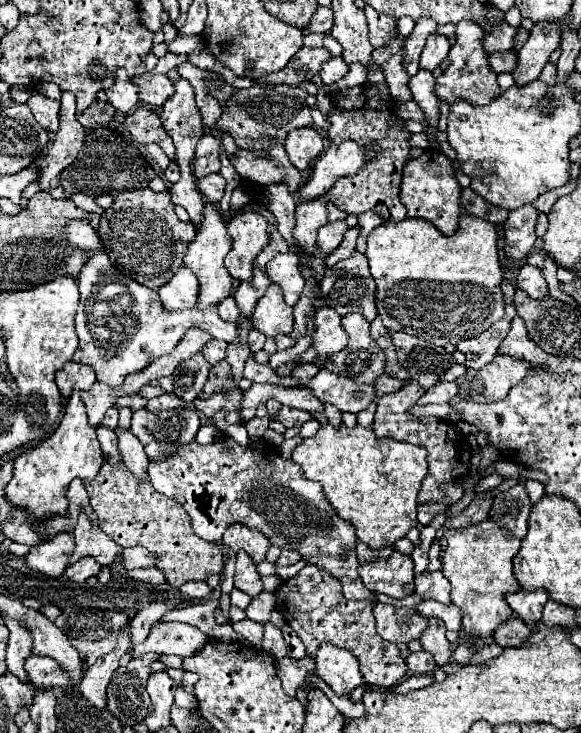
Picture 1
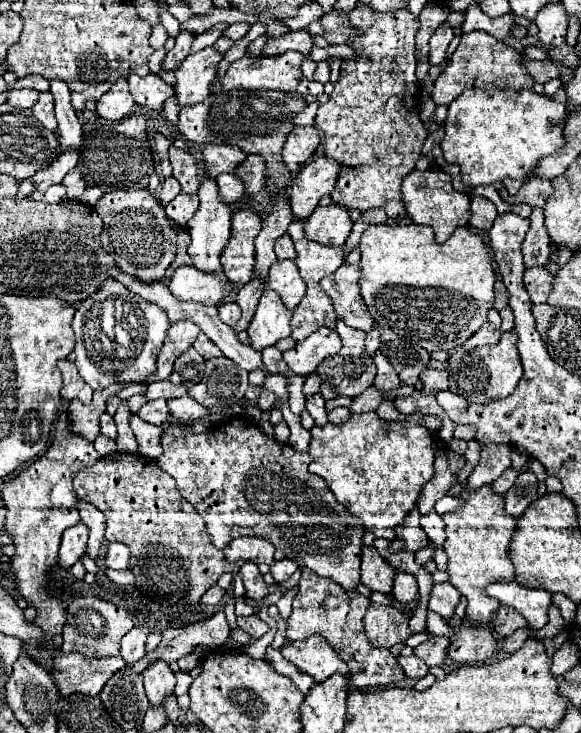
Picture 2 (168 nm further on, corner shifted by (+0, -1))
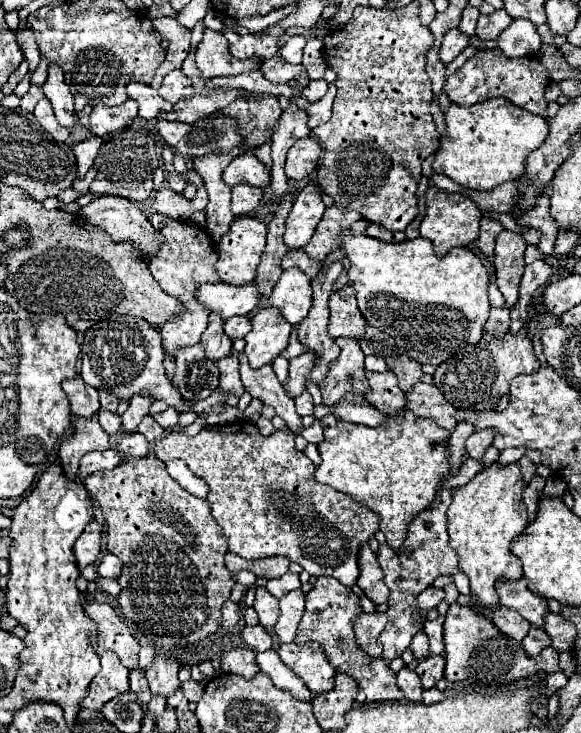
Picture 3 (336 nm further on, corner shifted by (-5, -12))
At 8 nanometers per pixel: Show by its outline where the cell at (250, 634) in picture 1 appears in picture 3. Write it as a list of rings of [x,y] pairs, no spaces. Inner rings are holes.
[[[245,626],[245,630],[241,632],[243,640],[249,648],[253,648],[255,652],[265,652],[271,648],[271,636],[263,626]]]

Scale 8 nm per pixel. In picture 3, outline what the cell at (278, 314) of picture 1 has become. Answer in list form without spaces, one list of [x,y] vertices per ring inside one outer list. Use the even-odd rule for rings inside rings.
[[[265,306],[257,310],[251,318],[253,330],[245,336],[245,354],[249,358],[251,368],[261,368],[271,364],[289,342],[293,326],[279,316],[279,310],[273,306]]]

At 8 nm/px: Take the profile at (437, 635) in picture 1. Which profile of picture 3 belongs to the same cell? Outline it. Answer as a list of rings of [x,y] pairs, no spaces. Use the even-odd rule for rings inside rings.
[[[441,654],[441,656],[429,656],[429,658],[421,660],[419,666],[415,668],[415,672],[421,676],[423,688],[435,686],[443,678],[443,672],[445,672],[445,656]]]

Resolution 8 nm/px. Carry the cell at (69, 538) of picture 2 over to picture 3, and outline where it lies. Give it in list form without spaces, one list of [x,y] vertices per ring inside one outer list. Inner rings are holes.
[[[91,520],[73,546],[73,554],[79,570],[83,570],[85,566],[93,564],[99,558],[99,552],[101,552],[99,542],[101,542],[101,526],[95,520]]]

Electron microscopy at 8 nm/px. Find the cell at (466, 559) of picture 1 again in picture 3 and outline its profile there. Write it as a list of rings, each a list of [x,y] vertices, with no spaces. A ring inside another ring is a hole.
[[[491,464],[479,472],[469,484],[455,488],[453,502],[447,510],[447,532],[449,546],[459,558],[459,570],[471,582],[471,594],[481,610],[495,610],[499,598],[495,592],[497,580],[519,580],[521,564],[511,552],[511,542],[523,534],[529,524],[521,492],[525,482],[521,478],[519,466],[497,466]]]

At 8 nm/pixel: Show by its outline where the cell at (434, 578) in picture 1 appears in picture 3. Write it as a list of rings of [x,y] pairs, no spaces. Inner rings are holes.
[[[453,602],[445,614],[445,660],[445,678],[469,686],[501,686],[539,672],[559,672],[559,654],[555,648],[547,646],[539,656],[529,658],[521,644],[503,636],[489,618],[457,602]]]

